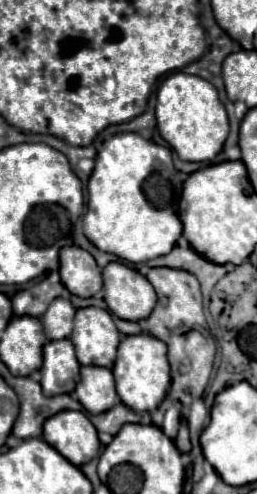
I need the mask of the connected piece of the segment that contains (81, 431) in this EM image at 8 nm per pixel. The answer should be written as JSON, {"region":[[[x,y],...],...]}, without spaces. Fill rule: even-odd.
{"region":[[[59,411],[43,425],[45,443],[55,447],[67,461],[81,467],[99,455],[99,439],[93,423],[81,411]]]}

